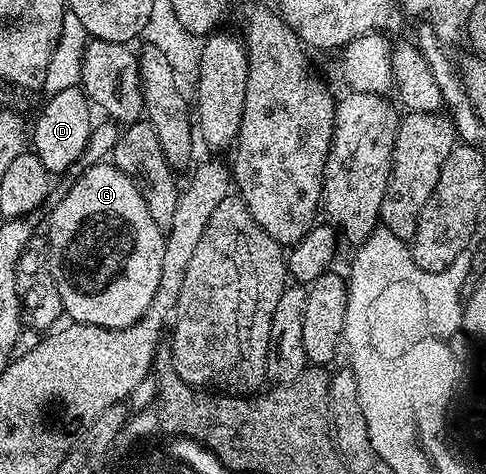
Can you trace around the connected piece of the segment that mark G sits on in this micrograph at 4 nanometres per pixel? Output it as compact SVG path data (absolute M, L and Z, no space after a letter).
M104 164L102 166L91 166L75 182L66 187L67 191L63 194L63 199L51 210L51 223L45 229L47 239L47 261L51 264L53 280L57 284L57 292L61 292L61 304L63 305L64 315L71 322L84 322L93 324L101 328L110 330L120 330L129 328L134 322L139 322L141 316L149 308L153 296L157 292L157 284L161 284L161 256L165 256L165 237L164 231L154 222L146 207L142 194L135 185L133 178L121 171L114 164Z

